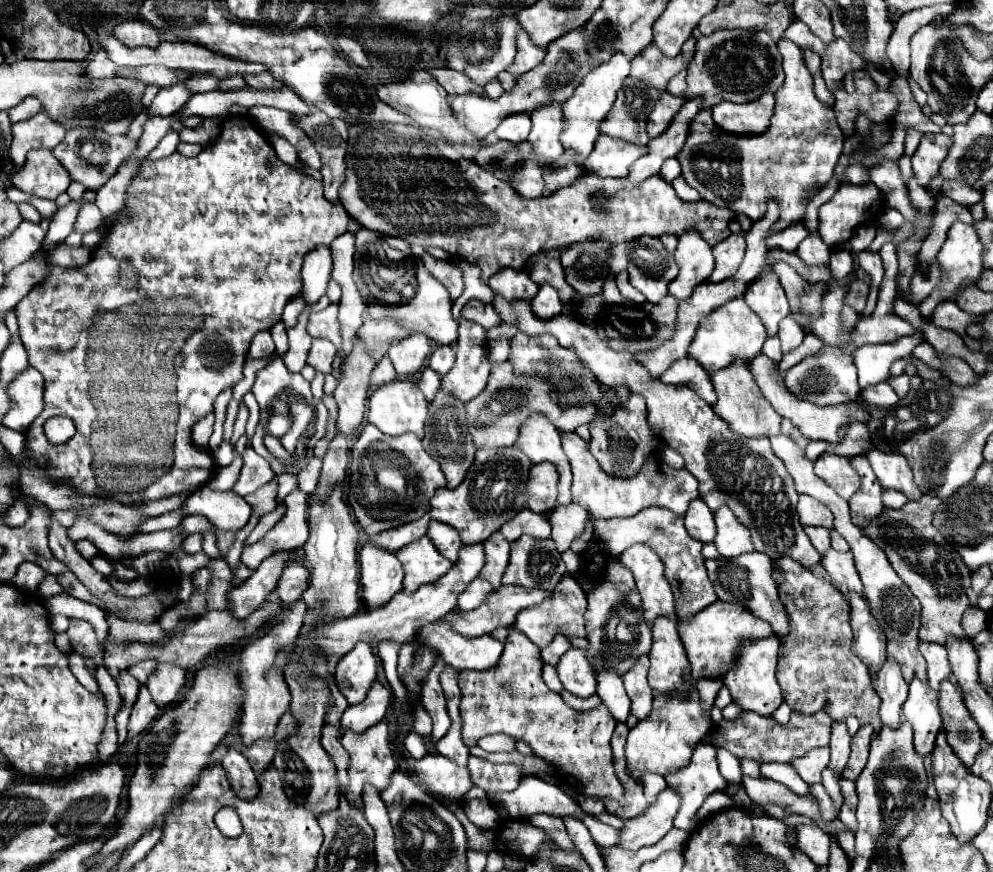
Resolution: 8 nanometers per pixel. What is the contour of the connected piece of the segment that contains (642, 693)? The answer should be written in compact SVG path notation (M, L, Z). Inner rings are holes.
M646 655L638 657L634 667L622 675L626 693L632 701L632 715L638 719L646 719L646 715L652 709L652 689L646 681L646 673L648 673L650 661Z

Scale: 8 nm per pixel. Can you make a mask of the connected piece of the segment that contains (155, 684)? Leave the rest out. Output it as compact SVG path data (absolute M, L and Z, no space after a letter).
M158 663L156 671L148 677L146 687L150 689L154 701L164 707L180 697L180 689L184 687L186 671L182 667L172 667L168 663Z

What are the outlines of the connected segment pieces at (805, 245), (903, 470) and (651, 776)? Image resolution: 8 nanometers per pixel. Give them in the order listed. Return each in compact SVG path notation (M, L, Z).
M808 235L798 249L794 251L794 255L798 255L802 259L804 265L814 267L814 265L828 265L830 259L830 249L828 245L820 239L820 235Z
M870 449L866 453L866 457L868 457L868 461L870 461L870 465L872 465L872 469L884 489L900 491L900 493L908 495L908 499L912 499L912 501L922 497L920 489L912 481L912 471L910 471L904 455L882 453L878 449Z
M640 773L640 781L642 781L644 795L646 795L648 803L652 805L656 795L666 787L666 781L664 781L662 775L656 775L656 773Z

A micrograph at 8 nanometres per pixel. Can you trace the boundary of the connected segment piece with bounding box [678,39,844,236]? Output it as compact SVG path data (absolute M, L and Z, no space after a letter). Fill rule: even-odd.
M780 39L778 51L782 55L786 79L784 85L776 91L778 97L770 127L754 137L730 135L726 141L722 141L712 131L716 125L712 123L710 109L702 109L694 119L696 123L692 123L690 127L690 135L684 147L688 151L682 151L678 155L684 181L694 187L702 199L718 207L730 207L732 211L742 213L752 221L764 215L766 201L770 197L780 195L780 215L775 225L781 226L773 226L774 231L769 232L768 236L803 219L808 201L830 181L844 145L844 133L836 123L834 109L816 99L812 91L812 75L806 69L802 49L788 39ZM718 149L744 149L744 171L736 175L734 169L728 169L730 163L724 163L724 169L720 171Z

